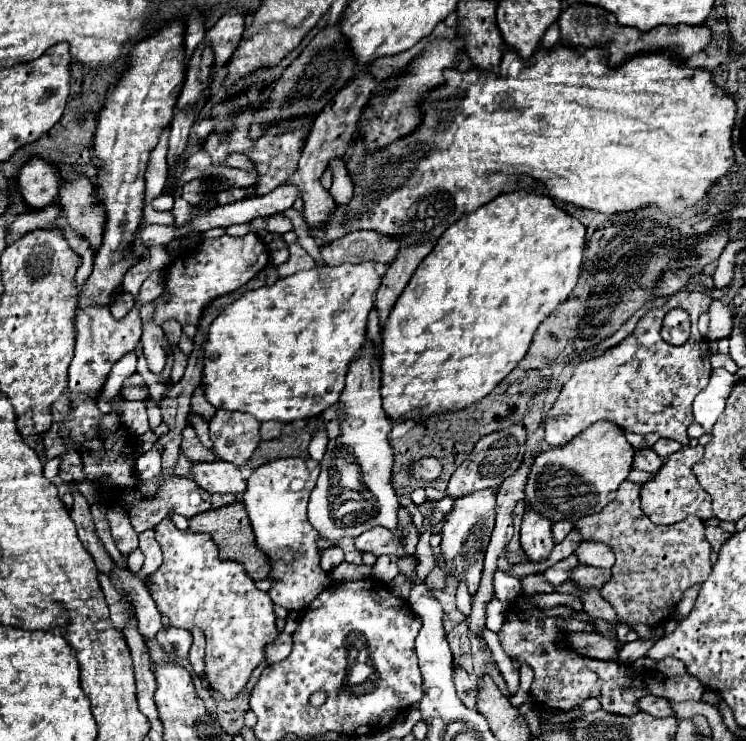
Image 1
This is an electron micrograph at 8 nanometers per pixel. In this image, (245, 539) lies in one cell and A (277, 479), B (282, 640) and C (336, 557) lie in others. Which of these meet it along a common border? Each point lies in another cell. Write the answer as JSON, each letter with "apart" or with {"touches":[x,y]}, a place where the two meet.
{"A":{"touches":[255,535]},"B":"apart","C":"apart"}

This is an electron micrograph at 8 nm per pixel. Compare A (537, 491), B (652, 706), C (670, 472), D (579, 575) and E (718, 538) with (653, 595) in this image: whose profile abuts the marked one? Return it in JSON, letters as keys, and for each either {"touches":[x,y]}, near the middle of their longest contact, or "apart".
{"A":{"touches":[603,507]},"B":"apart","C":{"touches":[662,524]},"D":{"touches":[606,580]},"E":{"touches":[707,540]}}

